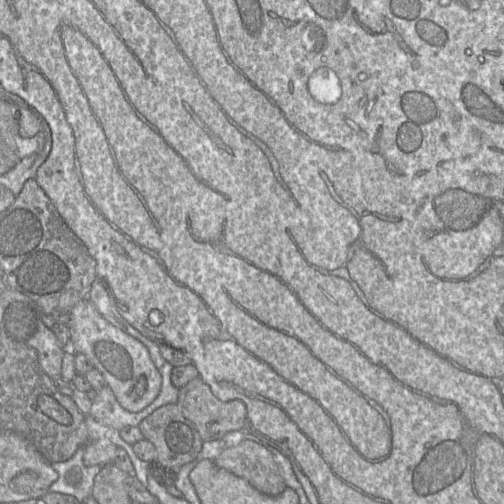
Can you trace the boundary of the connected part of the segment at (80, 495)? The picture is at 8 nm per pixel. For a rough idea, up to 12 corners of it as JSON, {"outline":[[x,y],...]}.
{"outline":[[86,445],[51,463],[58,479],[49,492],[80,503],[92,494],[103,466],[84,465]]}

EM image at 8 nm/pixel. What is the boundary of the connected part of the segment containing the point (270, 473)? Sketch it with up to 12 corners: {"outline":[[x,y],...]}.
{"outline":[[254,441],[225,449],[216,466],[268,496],[287,487],[272,454]]}

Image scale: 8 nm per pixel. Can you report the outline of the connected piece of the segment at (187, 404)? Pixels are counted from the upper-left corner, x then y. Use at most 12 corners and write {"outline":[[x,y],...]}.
{"outline":[[201,377],[177,405],[203,441],[242,430],[244,402],[219,400]]}

